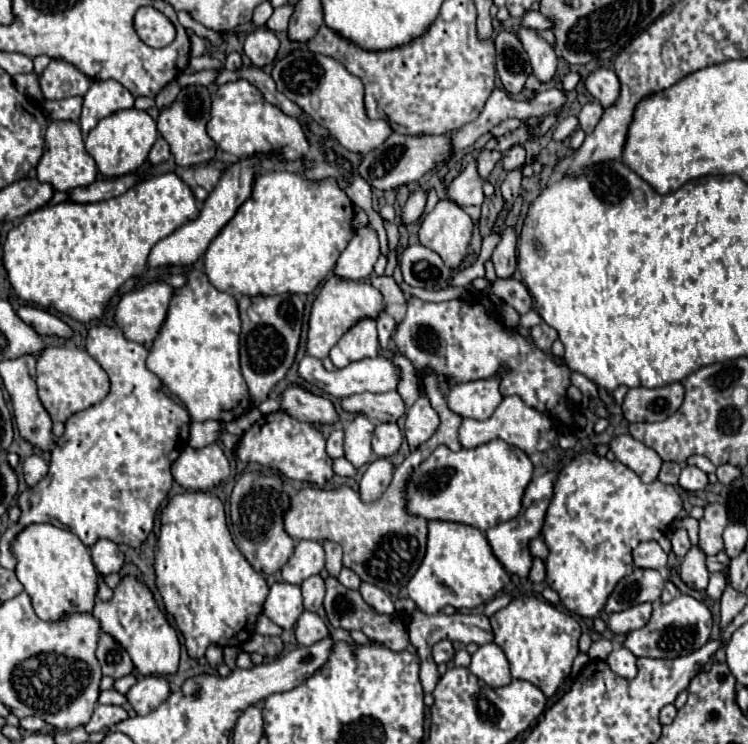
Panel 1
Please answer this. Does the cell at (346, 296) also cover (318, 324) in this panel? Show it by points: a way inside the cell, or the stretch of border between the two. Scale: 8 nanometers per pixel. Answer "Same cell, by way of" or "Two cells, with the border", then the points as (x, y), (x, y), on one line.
Same cell, by way of (315, 316)

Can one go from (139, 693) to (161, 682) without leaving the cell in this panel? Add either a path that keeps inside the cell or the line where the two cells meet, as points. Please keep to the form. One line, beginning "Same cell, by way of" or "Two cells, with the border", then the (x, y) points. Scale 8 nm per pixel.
Same cell, by way of (141, 685)

